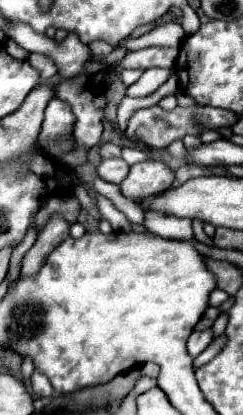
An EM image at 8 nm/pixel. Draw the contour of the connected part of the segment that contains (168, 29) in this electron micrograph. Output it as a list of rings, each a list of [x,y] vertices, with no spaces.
[[[166,24],[158,26],[150,32],[146,32],[140,38],[130,38],[126,42],[128,50],[138,50],[138,48],[150,48],[150,46],[160,46],[160,48],[180,48],[186,38],[186,32],[180,28],[180,24]]]

